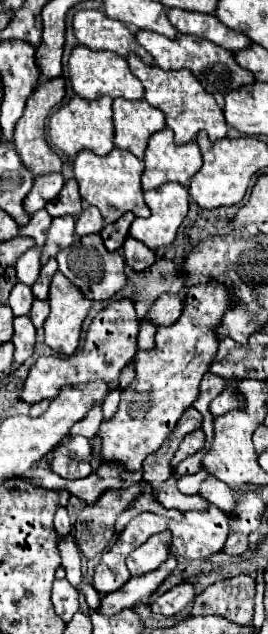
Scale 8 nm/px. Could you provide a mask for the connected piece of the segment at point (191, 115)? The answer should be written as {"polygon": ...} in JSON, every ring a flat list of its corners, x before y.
{"polygon":[[137,55,127,57,131,73,143,83,145,87,145,101,165,113,167,127,175,133,175,143,185,145,197,137,199,131,205,131,209,135,209,141,219,141,227,135,227,123,223,117,223,109,217,105,215,97,209,95,201,83,193,77,191,71,163,71,159,67,145,65]]}

